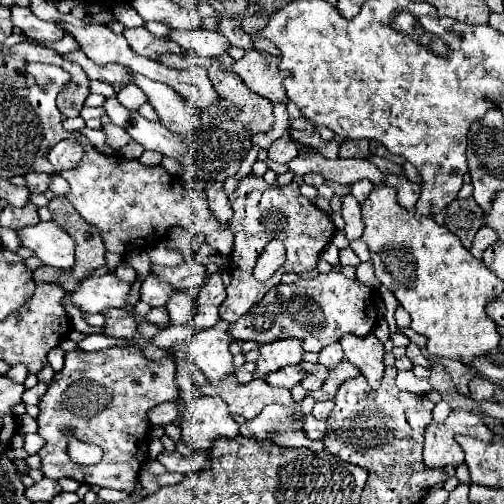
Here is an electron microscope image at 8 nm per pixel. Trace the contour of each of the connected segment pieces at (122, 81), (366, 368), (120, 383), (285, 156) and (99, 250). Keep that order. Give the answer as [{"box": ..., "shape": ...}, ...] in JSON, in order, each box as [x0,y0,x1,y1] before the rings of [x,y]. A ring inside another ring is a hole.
[{"box":[66,50,132,86],"shape":[[[82,50],[70,52],[66,58],[76,62],[78,66],[82,66],[84,72],[88,72],[90,80],[104,80],[112,86],[126,86],[132,82],[132,72],[128,68],[124,68],[120,64],[106,64],[106,66],[92,64],[92,60],[88,60],[88,56],[84,56]]]},{"box":[340,334,384,390],"shape":[[[370,334],[370,336],[342,336],[340,340],[342,348],[344,348],[344,358],[356,366],[360,370],[362,376],[366,376],[368,384],[376,390],[380,386],[380,380],[382,380],[382,372],[384,372],[384,364],[382,364],[382,358],[384,358],[384,346],[382,342]]]},{"box":[38,346,178,490],"shape":[[[136,346],[100,352],[68,352],[64,370],[56,372],[40,402],[38,434],[46,440],[46,446],[38,452],[42,458],[42,472],[52,472],[48,474],[52,480],[72,478],[88,486],[134,490],[140,466],[148,458],[150,422],[146,412],[172,400],[178,400],[178,386],[174,384],[174,358],[170,354],[156,362],[146,358]],[[66,426],[74,428],[78,440],[102,448],[102,460],[98,464],[82,466],[68,458],[68,442],[64,436]]]},{"box":[268,138,298,164],"shape":[[[278,138],[270,148],[268,148],[268,158],[272,162],[278,162],[278,164],[286,164],[290,162],[292,158],[298,156],[298,148],[292,140],[286,140],[286,138]]]},{"box":[34,196,106,292],"shape":[[[64,196],[52,198],[50,204],[48,204],[48,210],[52,212],[54,222],[56,222],[58,226],[62,226],[62,228],[74,238],[74,242],[76,242],[76,266],[74,266],[70,272],[62,272],[62,269],[42,265],[34,272],[34,284],[58,282],[58,284],[62,284],[62,288],[64,288],[66,292],[74,292],[74,288],[80,284],[80,280],[82,280],[84,276],[88,276],[92,270],[104,266],[104,254],[106,254],[106,248],[104,248],[104,242],[102,242],[102,238],[100,238],[98,228],[92,226],[92,224],[88,224],[88,222],[72,208],[72,204],[70,204]]]}]

